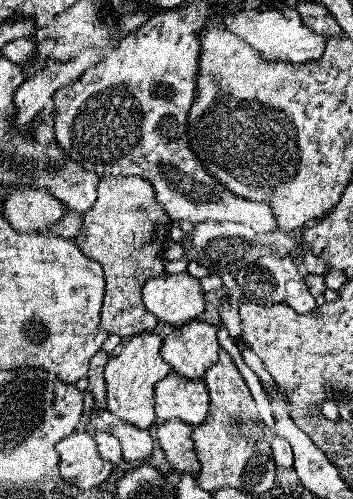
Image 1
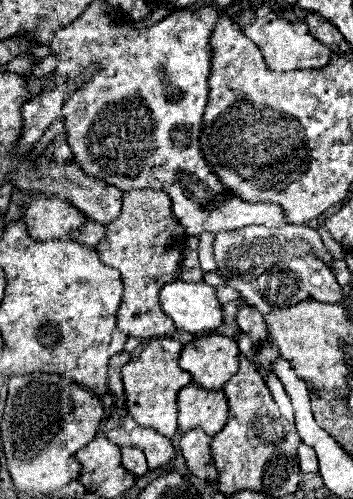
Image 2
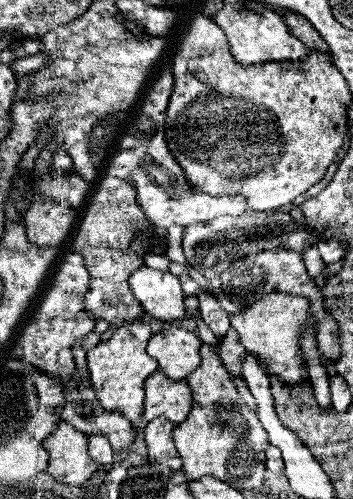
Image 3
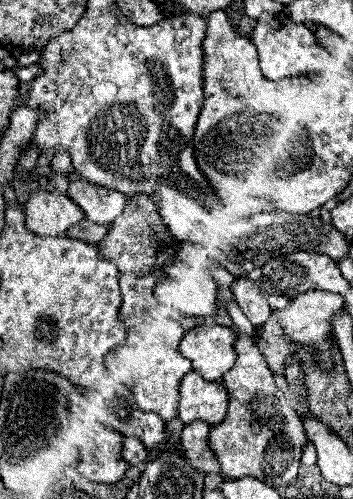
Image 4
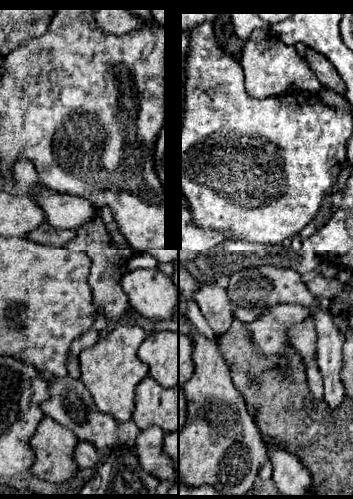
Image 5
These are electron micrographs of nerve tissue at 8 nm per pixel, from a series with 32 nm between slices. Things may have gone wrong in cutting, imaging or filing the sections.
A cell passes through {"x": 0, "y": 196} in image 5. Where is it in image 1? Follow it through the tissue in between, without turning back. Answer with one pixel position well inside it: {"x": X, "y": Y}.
{"x": 29, "y": 210}

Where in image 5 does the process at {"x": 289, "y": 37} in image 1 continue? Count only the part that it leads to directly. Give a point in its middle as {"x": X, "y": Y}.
{"x": 274, "y": 67}

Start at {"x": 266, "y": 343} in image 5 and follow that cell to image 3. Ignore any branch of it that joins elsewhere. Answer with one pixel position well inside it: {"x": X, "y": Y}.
{"x": 270, "y": 328}

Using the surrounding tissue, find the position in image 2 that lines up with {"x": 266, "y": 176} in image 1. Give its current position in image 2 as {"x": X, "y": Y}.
{"x": 276, "y": 175}

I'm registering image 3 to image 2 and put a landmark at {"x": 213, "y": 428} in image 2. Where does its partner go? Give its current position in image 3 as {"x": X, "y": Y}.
{"x": 178, "y": 416}

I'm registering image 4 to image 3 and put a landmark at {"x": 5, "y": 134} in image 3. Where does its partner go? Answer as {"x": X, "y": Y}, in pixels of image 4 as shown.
{"x": 10, "y": 133}

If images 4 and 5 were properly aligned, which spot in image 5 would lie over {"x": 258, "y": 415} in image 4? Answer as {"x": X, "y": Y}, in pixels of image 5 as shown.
{"x": 217, "y": 425}

